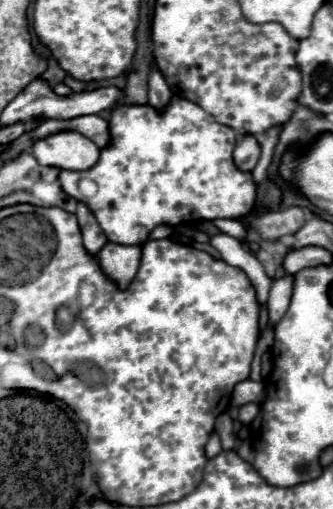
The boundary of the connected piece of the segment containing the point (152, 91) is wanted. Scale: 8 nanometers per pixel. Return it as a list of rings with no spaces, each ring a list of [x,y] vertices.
[[[152,63],[150,75],[148,75],[148,103],[154,105],[156,109],[160,109],[160,107],[166,107],[170,103],[170,99],[172,99],[172,91],[166,85],[156,63]]]

